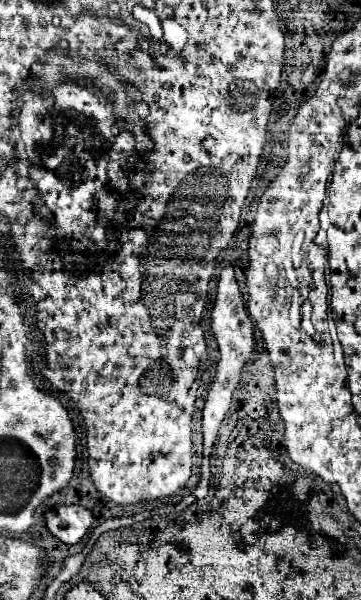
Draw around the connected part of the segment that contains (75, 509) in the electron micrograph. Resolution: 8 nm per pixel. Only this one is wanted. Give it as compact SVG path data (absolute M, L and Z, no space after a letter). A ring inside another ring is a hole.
M59 506L45 518L49 532L65 544L77 544L93 524L93 514L83 506Z

